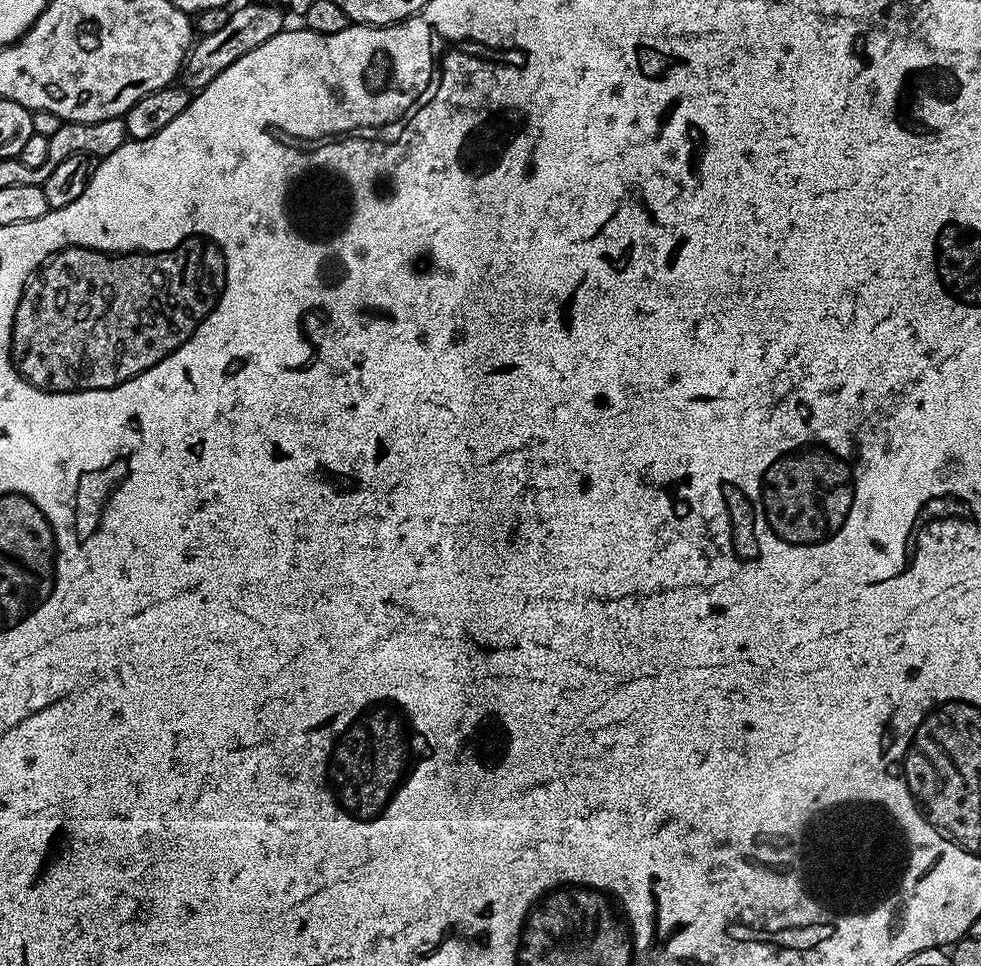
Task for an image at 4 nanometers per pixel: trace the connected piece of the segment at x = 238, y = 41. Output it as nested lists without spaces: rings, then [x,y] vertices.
[[[244,4],[236,9],[233,7],[229,11],[226,26],[222,26],[218,34],[200,36],[193,43],[182,69],[183,87],[189,90],[204,89],[210,82],[214,82],[214,78],[218,78],[218,74],[222,74],[222,70],[226,70],[226,66],[234,66],[234,62],[238,62],[242,54],[250,54],[250,50],[258,50],[262,42],[270,42],[270,38],[285,31],[285,9],[281,8],[275,8],[272,4]]]

